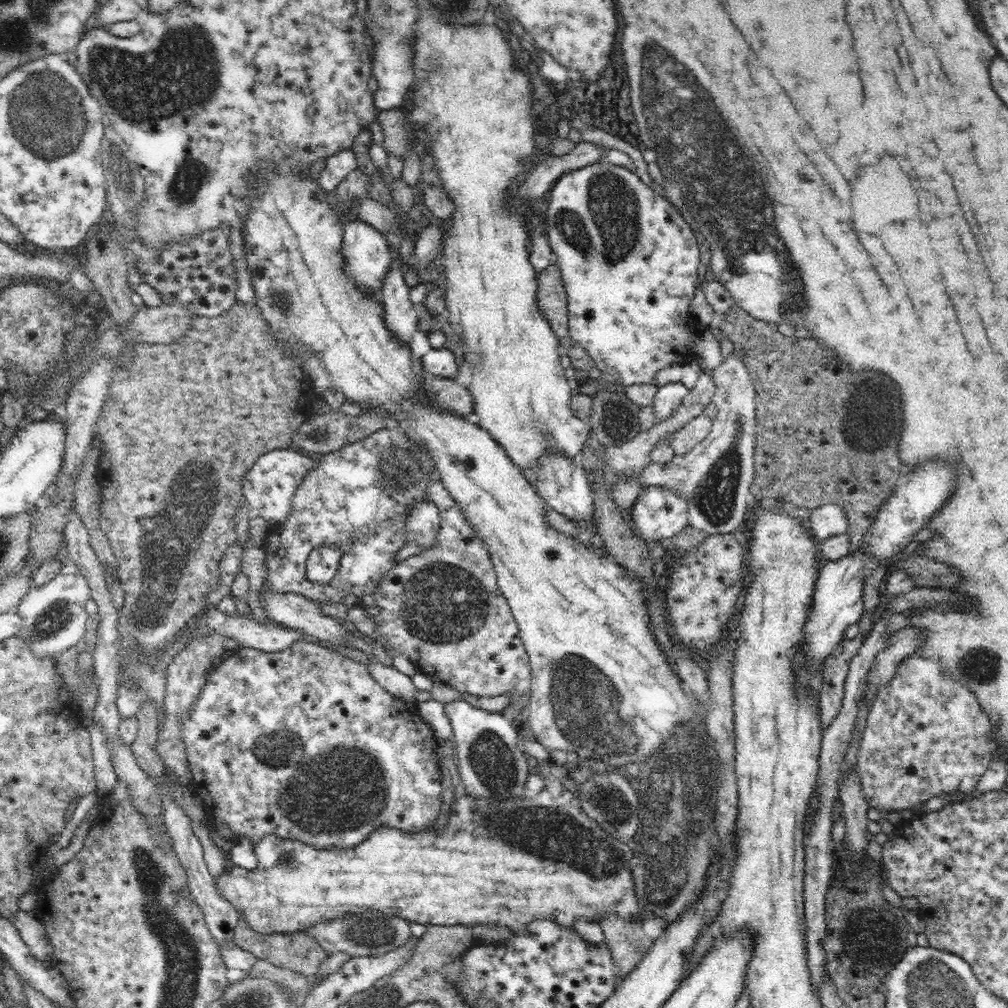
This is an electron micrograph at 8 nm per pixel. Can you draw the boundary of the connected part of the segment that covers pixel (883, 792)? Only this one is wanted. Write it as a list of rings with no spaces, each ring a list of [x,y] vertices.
[[[910,654],[906,660],[902,660],[898,664],[896,676],[892,676],[888,684],[880,686],[872,702],[866,732],[858,752],[856,774],[864,802],[870,806],[870,810],[888,814],[900,814],[904,810],[914,812],[934,796],[956,796],[958,792],[968,802],[1000,748],[990,718],[980,708],[982,706],[976,698],[976,692],[972,692],[966,684],[954,680],[954,676],[946,672],[940,660],[926,658],[922,654]]]

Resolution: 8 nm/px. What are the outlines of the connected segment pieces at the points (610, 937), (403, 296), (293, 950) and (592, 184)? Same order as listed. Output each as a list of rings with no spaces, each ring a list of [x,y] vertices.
[[[604,916],[600,926],[604,930],[606,946],[612,956],[612,964],[616,966],[620,986],[626,976],[638,968],[640,960],[648,954],[654,942],[644,934],[642,922],[638,920],[628,922],[620,916]]]
[[[392,260],[392,266],[386,272],[382,284],[382,300],[384,300],[384,320],[390,332],[394,332],[398,340],[408,344],[412,340],[414,330],[420,328],[418,320],[420,312],[414,310],[410,290],[404,284],[404,274],[400,264],[396,264],[396,260]]]
[[[240,912],[240,920],[238,920],[238,926],[236,926],[236,934],[234,934],[234,940],[236,944],[254,954],[258,960],[268,960],[272,962],[274,966],[280,966],[280,968],[288,968],[292,972],[298,972],[298,974],[304,974],[306,978],[312,978],[318,974],[322,962],[328,960],[328,952],[324,950],[324,946],[320,946],[312,934],[308,932],[296,932],[296,934],[260,934],[256,932],[254,928],[250,928],[250,924],[246,922],[246,916]]]
[[[612,162],[588,164],[554,182],[546,210],[546,238],[568,292],[570,336],[588,350],[602,374],[610,374],[616,380],[616,386],[658,386],[656,376],[660,370],[694,360],[680,356],[694,352],[696,334],[688,328],[688,318],[694,316],[690,306],[702,252],[692,228],[670,200],[654,194],[626,168]]]

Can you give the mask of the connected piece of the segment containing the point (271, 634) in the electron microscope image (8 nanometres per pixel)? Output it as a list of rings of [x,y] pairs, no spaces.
[[[218,610],[208,612],[206,618],[198,620],[194,626],[200,626],[200,624],[202,626],[208,624],[216,632],[236,638],[244,648],[256,648],[264,652],[282,652],[290,648],[294,642],[304,640],[306,636],[306,632],[302,630],[286,628],[280,624],[264,624],[258,620],[246,620],[240,614],[236,618],[228,618]]]

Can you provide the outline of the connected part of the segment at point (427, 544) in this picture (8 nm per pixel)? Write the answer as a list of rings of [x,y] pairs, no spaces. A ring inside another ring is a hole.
[[[418,500],[412,504],[402,518],[404,546],[416,544],[420,552],[434,546],[434,540],[440,534],[440,510],[430,500]]]

